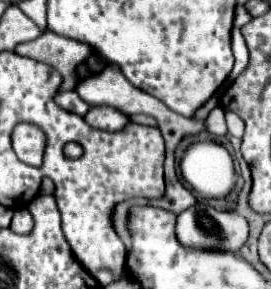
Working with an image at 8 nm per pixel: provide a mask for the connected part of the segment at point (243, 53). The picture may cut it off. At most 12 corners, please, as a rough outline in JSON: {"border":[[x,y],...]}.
{"border":[[239,28],[231,43],[235,63],[227,79],[234,81],[247,67],[249,51]]}

